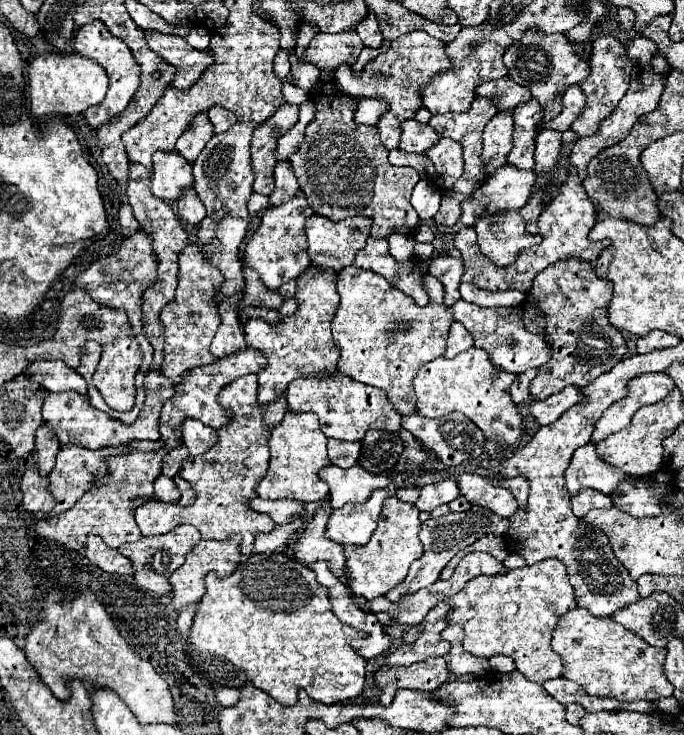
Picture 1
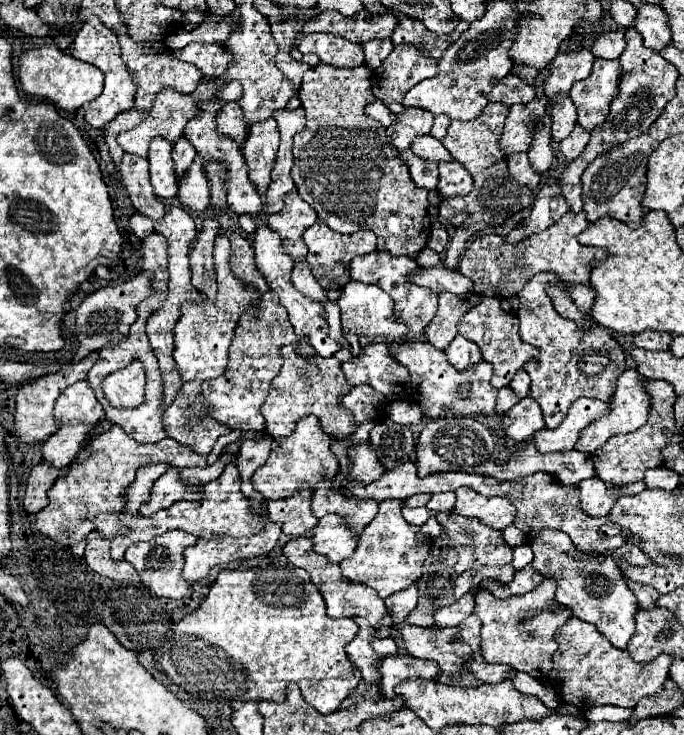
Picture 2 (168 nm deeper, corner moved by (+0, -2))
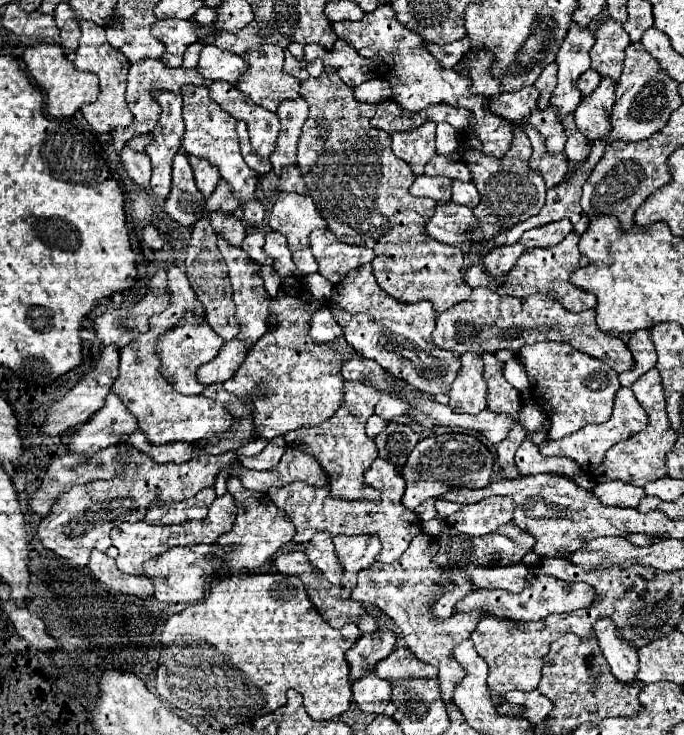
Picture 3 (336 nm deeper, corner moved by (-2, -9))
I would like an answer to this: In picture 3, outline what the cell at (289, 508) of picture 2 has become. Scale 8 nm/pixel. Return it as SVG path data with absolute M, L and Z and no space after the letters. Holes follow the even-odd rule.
M377 458L373 466L365 472L365 484L377 488L381 492L381 498L375 502L369 500L341 500L333 498L329 494L329 486L325 488L313 488L305 482L291 482L281 488L269 490L269 498L275 502L279 512L283 512L293 524L295 524L295 542L309 542L313 534L327 530L331 536L337 534L377 534L383 550L377 556L379 562L395 562L405 548L409 546L411 538L415 538L421 532L419 518L407 510L401 504L401 496L405 492L405 478L401 472L391 466L389 462Z

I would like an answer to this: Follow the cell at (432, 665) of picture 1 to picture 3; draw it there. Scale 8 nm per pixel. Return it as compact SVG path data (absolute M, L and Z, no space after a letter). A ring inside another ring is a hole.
M395 648L387 658L375 664L375 672L379 678L389 680L391 684L399 684L407 678L437 678L435 666L415 658L409 648Z

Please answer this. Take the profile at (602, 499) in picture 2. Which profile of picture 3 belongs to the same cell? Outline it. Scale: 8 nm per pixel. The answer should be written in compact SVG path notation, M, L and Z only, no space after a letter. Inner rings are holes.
M621 480L613 482L601 482L591 490L599 502L605 506L621 506L621 508L637 508L639 502L645 498L645 490L625 484Z

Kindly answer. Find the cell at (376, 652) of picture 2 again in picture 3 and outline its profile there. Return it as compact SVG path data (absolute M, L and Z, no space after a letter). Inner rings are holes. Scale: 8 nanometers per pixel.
M375 672L361 674L359 680L353 682L353 700L363 712L373 714L395 714L395 704L391 702L391 684L387 680L379 680Z

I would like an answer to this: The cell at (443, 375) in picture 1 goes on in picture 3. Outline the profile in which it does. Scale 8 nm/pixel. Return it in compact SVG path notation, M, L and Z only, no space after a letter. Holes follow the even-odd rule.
M371 264L351 270L343 282L333 288L327 302L335 320L345 330L345 340L355 348L359 356L375 360L383 370L407 380L421 392L447 394L455 380L461 362L447 350L437 348L429 340L429 332L435 330L435 310L431 302L419 300L415 304L401 304L385 294L373 276Z

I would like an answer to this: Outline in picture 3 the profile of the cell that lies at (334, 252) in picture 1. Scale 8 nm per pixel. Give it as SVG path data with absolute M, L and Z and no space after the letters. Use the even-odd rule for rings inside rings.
M315 230L309 236L311 252L319 264L319 274L327 278L333 286L339 284L351 270L371 262L375 252L363 246L349 246L337 240L331 230Z

